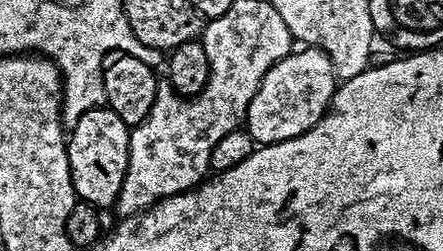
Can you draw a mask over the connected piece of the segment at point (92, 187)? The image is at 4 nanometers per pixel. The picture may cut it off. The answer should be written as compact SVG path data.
M111 108L88 110L76 122L68 136L66 153L70 159L70 173L74 183L74 195L79 201L92 204L99 210L117 205L120 186L130 161L131 129Z

